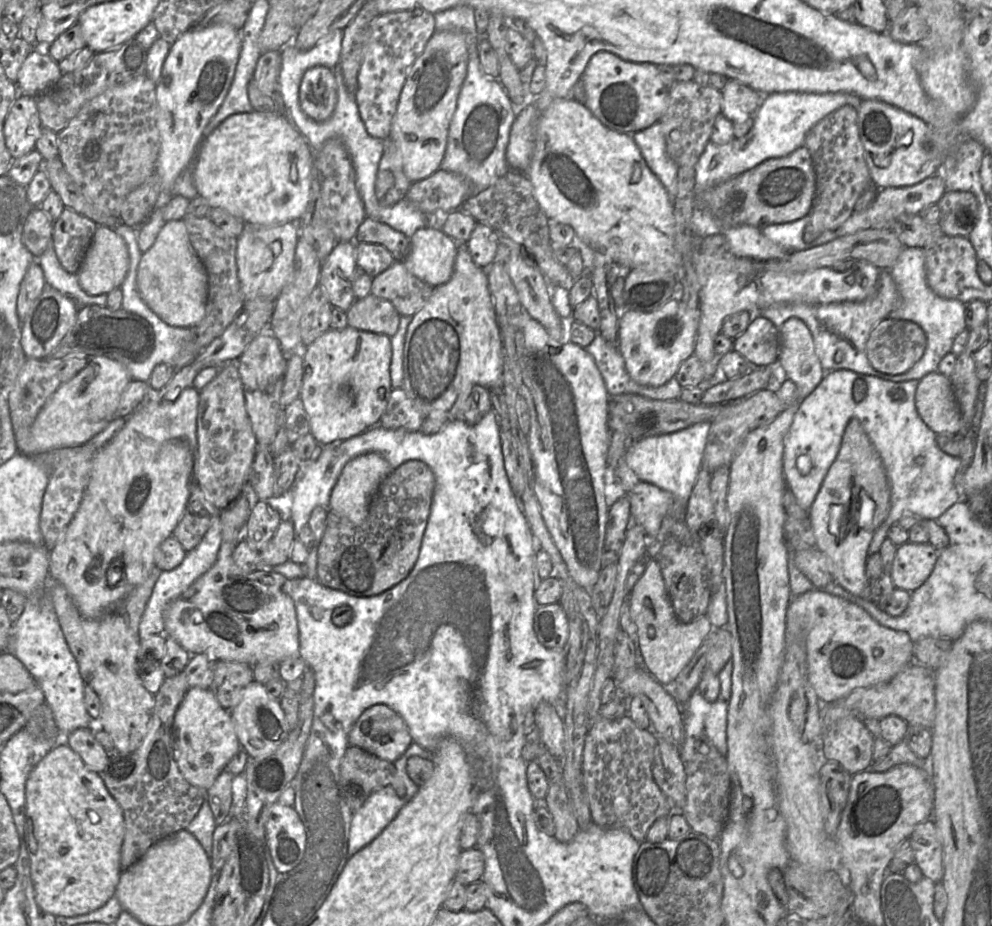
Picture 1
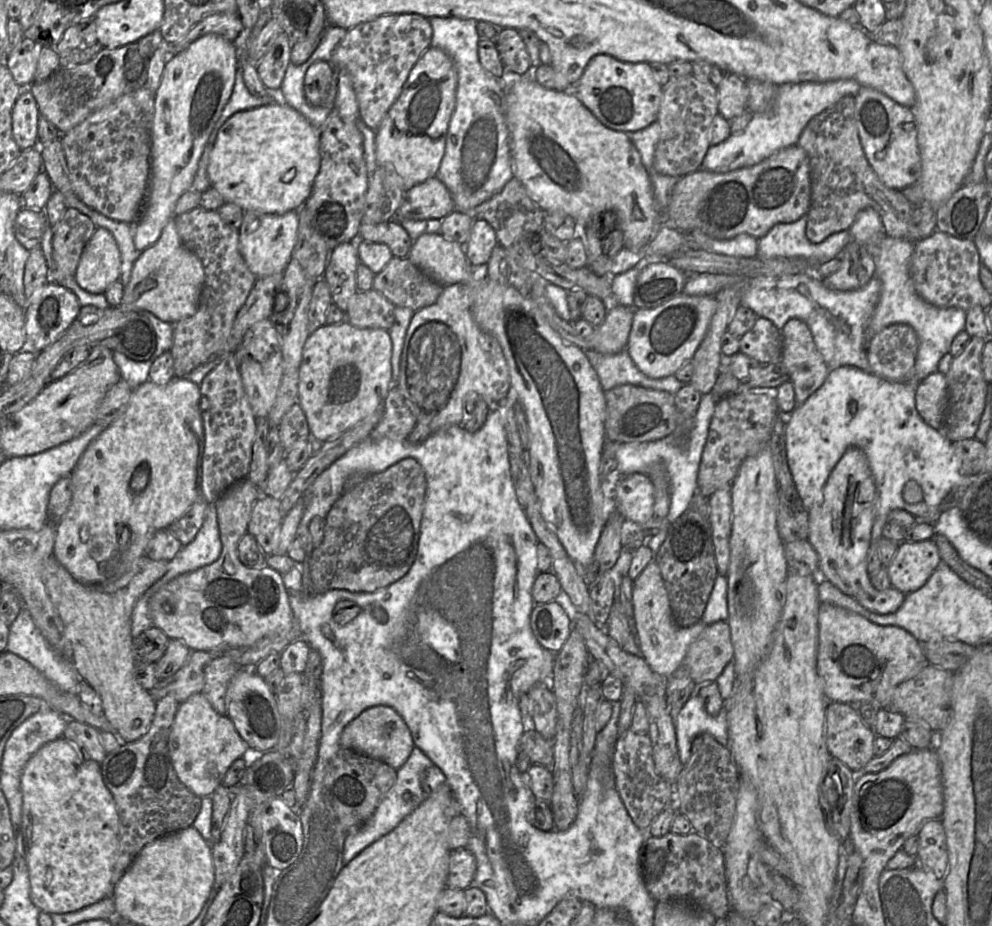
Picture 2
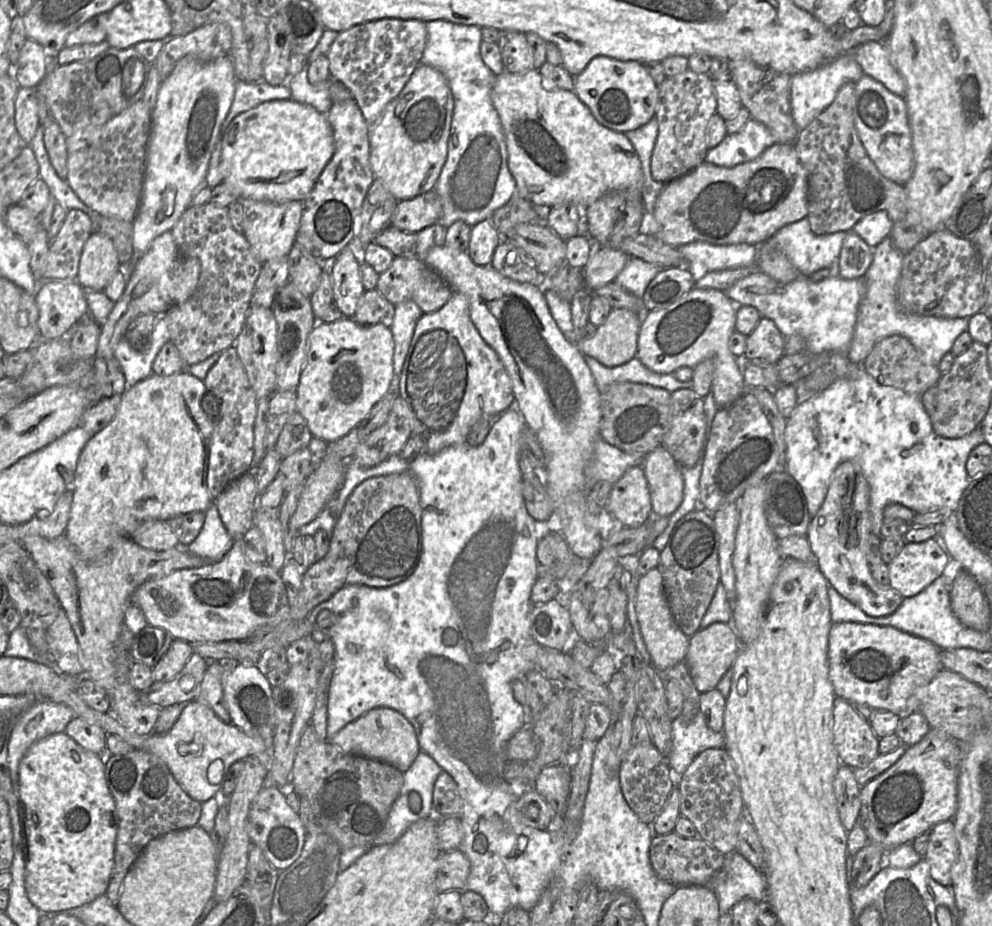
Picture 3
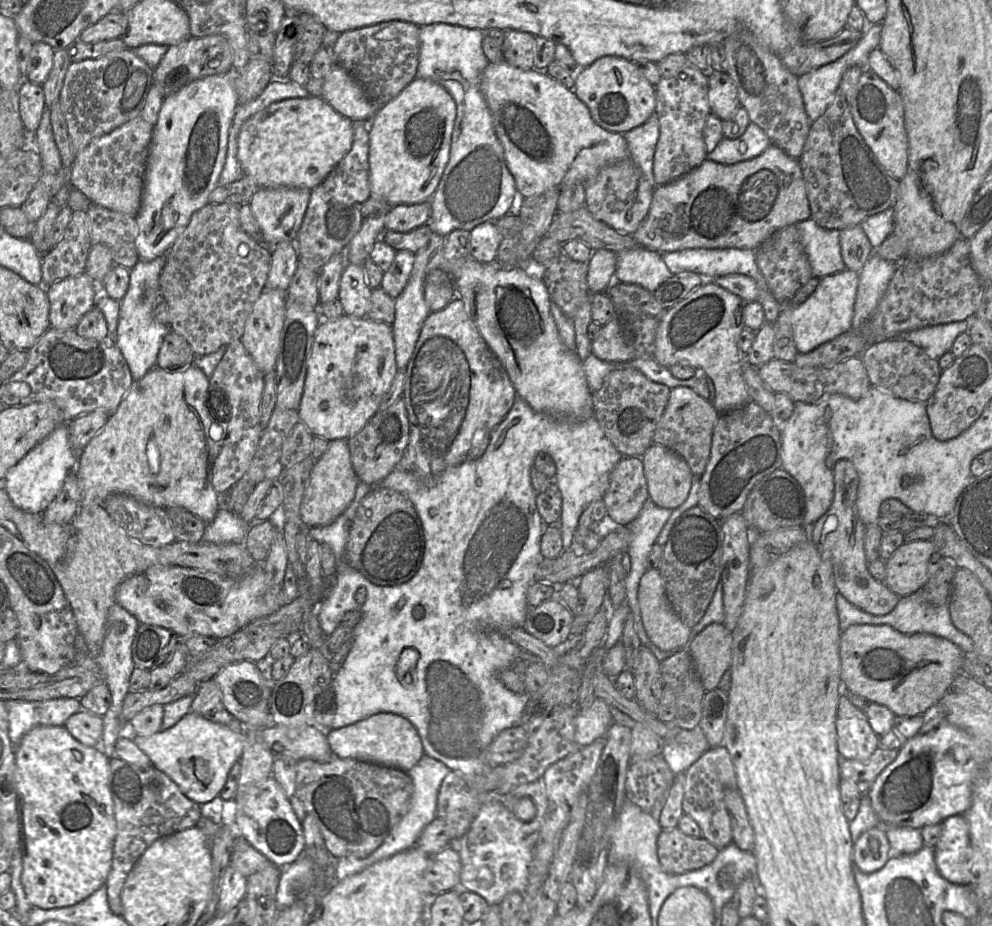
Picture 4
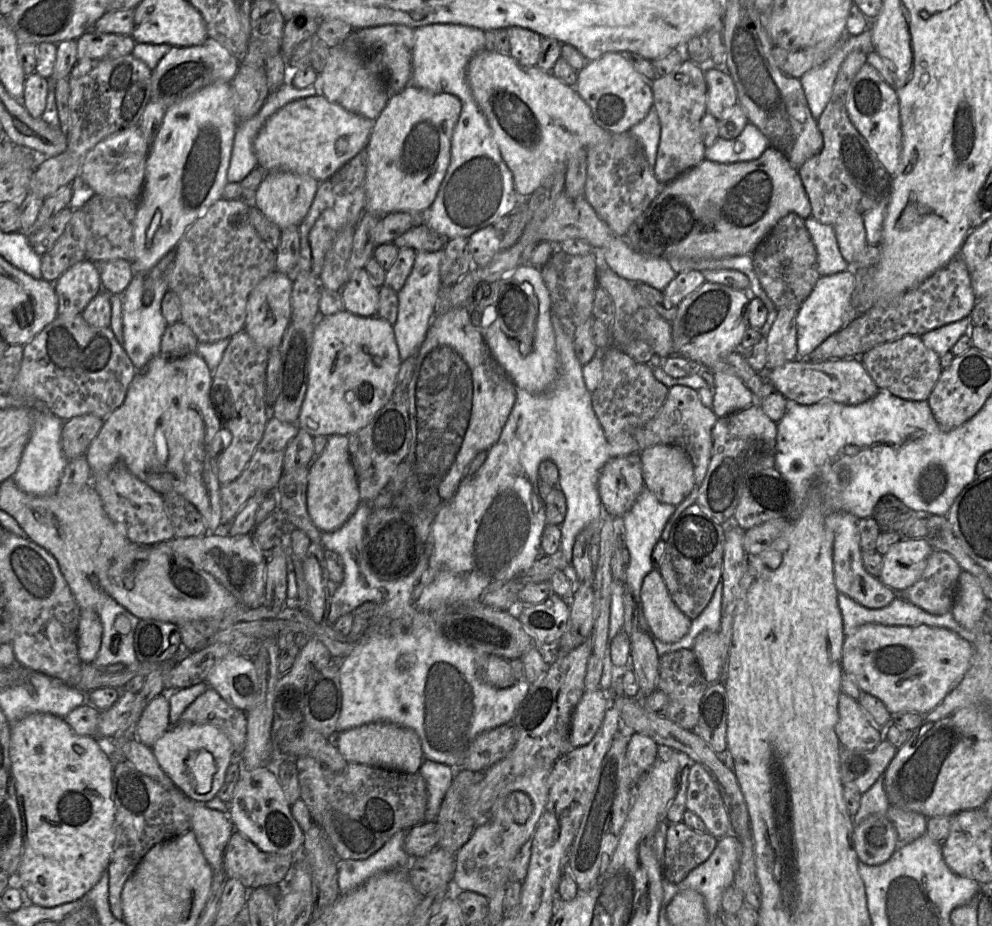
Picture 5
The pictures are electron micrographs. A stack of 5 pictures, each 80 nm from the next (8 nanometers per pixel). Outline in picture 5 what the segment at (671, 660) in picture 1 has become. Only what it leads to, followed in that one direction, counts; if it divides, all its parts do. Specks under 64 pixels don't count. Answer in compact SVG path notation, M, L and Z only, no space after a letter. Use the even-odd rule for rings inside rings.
M652 569L644 578L640 599L652 635L665 643L679 641L691 626L689 619L672 600L658 569Z

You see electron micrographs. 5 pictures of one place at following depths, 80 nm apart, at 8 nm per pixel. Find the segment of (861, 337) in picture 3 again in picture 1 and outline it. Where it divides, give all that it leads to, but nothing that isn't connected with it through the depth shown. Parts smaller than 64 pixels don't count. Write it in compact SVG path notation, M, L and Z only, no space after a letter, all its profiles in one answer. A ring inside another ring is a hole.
M904 247L895 264L889 269L896 284L899 301L887 318L908 320L918 324L927 338L927 345L922 357L907 372L890 375L878 374L879 378L902 382L920 380L938 370L941 359L949 352L956 336L967 328L965 322L965 304L953 299L944 299L936 295L928 286L925 272L925 249Z

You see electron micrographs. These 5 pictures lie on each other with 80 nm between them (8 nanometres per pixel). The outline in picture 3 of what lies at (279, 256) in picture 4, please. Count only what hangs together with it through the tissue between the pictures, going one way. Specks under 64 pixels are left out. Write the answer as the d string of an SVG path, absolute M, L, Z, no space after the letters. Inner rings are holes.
M288 256L264 263L255 283L250 307L272 308L276 292L289 280Z

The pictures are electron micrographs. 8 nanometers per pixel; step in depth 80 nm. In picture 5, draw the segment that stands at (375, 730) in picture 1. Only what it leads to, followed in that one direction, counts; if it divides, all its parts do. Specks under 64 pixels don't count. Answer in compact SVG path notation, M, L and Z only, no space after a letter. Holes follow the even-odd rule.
M387 721L373 722L340 732L336 736L335 745L348 763L382 767L409 774L417 773L425 760L419 736L407 727Z

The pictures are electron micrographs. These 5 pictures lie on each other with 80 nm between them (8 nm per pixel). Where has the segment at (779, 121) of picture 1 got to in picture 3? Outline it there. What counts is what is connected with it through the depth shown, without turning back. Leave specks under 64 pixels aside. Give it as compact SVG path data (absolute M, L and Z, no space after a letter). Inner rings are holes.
M844 53L829 64L814 70L792 76L790 88L790 106L794 123L798 130L804 130L819 114L827 109L846 83L856 84L864 75L862 68L852 53ZM749 119L737 133L726 135L716 147L707 151L705 162L727 166L745 163L759 157L776 144L776 139L762 123Z

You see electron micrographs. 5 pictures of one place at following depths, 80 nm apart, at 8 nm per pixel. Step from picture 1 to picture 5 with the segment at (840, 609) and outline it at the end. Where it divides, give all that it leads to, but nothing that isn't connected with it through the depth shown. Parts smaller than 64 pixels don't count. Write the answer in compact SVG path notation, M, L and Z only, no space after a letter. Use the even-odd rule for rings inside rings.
M868 623L844 638L841 664L843 672L853 676L861 691L879 698L890 714L915 712L924 716L938 706L962 680L969 668L973 651L969 641L945 628Z

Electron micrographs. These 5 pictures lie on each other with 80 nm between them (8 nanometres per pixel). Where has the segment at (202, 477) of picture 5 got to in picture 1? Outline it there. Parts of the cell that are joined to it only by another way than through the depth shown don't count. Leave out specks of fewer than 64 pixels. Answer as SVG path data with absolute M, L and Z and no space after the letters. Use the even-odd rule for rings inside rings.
M194 386L185 388L174 401L164 401L157 390L149 389L139 406L126 418L120 431L95 454L92 469L80 505L65 528L62 536L49 553L49 576L62 584L81 615L87 619L102 617L112 604L123 599L135 587L141 584L157 568L154 563L154 553L157 547L169 536L181 519L192 486L196 483L198 442L197 442L197 412L199 390Z

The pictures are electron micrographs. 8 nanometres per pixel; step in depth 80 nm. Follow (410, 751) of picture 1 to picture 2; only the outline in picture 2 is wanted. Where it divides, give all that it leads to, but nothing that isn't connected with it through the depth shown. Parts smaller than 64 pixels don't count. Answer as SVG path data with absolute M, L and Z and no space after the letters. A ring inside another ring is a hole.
M416 746L413 748L406 763L397 770L395 785L378 805L370 820L358 830L348 833L344 844L343 865L347 865L365 848L394 830L428 797L421 787L421 775L433 765L434 763L422 750Z

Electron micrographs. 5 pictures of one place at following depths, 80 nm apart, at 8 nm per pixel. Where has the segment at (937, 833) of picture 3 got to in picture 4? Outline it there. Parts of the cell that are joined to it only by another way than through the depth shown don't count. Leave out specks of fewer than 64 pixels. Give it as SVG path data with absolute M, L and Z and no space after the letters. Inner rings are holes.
M965 814L946 818L934 847L935 863L942 877L956 884L975 884L972 874L974 846L970 839L969 822Z

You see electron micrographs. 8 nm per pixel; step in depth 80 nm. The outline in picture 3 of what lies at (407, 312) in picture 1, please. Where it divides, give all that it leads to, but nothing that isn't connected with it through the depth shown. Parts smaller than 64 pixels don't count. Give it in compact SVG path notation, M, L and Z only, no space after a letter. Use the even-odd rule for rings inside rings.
M394 257L388 269L379 274L376 290L393 305L412 300L424 314L442 308L453 293L446 281L417 257Z

